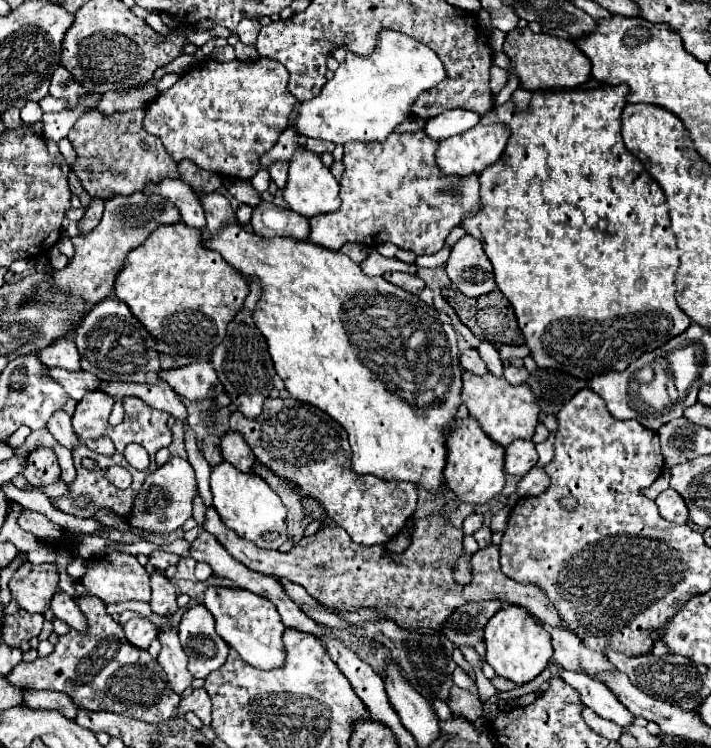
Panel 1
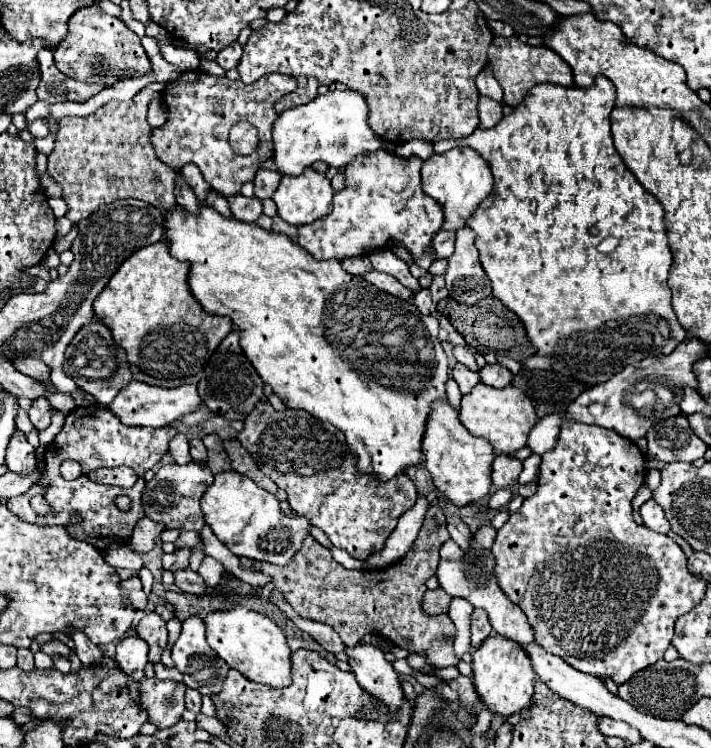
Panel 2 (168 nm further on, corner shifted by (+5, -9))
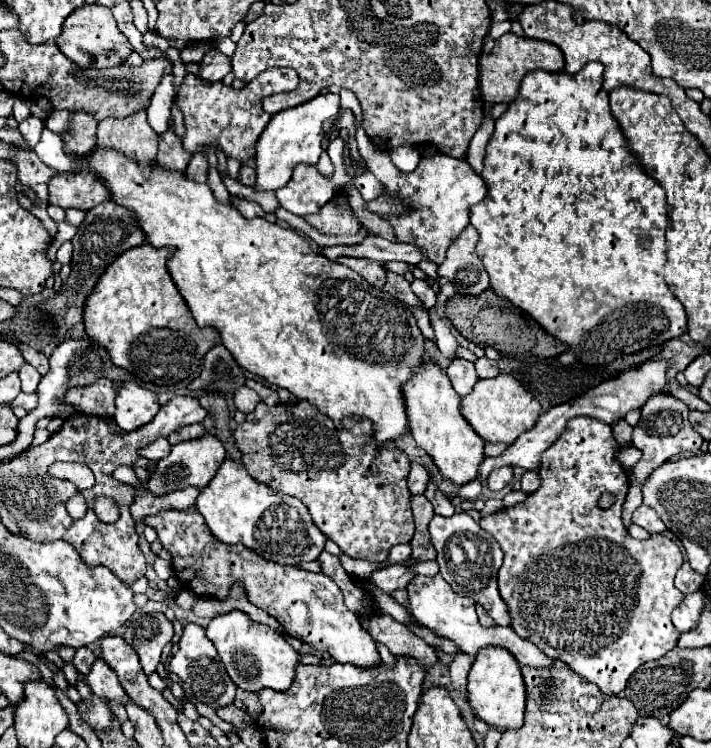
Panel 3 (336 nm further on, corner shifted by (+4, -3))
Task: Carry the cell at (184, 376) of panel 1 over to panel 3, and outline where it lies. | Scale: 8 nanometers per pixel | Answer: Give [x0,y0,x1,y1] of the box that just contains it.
[114,382,160,432]

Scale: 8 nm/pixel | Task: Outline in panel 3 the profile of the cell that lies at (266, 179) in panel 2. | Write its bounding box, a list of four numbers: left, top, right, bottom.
[238,164,256,186]

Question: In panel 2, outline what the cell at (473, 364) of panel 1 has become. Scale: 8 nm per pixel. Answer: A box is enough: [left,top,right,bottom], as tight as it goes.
[453,364,481,394]

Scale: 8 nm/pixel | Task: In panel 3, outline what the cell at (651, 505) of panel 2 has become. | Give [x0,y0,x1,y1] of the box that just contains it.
[632,506,666,534]

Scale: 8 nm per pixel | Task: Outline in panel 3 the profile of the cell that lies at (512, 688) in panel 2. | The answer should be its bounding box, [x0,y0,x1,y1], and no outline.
[468,648,524,732]

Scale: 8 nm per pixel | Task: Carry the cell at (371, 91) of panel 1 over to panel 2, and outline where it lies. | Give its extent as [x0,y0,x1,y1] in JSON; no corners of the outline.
[273,88,383,174]

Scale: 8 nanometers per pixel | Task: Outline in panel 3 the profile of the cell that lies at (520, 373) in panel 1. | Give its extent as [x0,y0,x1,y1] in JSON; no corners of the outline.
[474,358,500,378]

